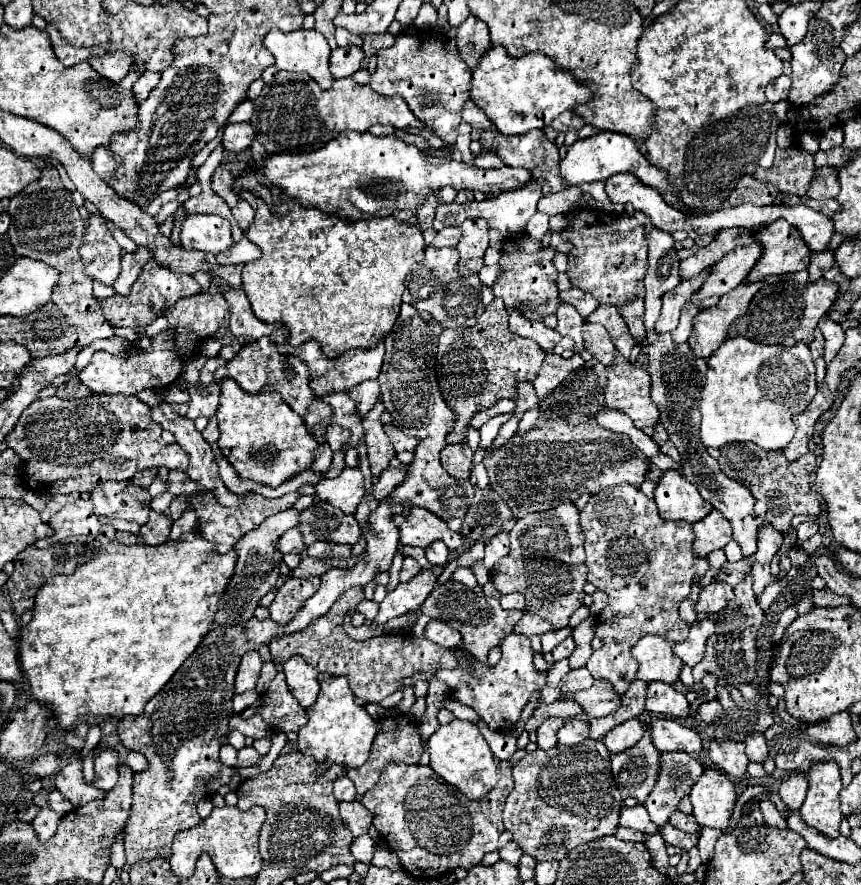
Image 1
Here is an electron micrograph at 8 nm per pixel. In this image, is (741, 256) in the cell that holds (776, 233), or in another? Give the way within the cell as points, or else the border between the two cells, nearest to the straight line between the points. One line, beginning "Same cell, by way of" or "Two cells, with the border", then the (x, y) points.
Two cells, with the border (743, 284), (744, 279), (750, 273), (750, 269), (754, 267), (762, 254), (761, 245), (754, 242)

